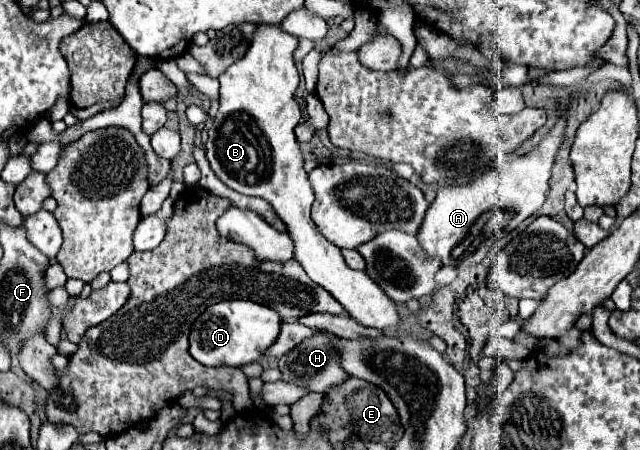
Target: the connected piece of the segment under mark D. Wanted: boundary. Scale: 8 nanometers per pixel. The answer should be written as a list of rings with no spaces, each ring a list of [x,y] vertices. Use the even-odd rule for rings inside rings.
[[[223,300],[209,306],[191,326],[189,354],[205,366],[243,366],[255,362],[279,334],[281,318],[275,310],[251,300]]]

